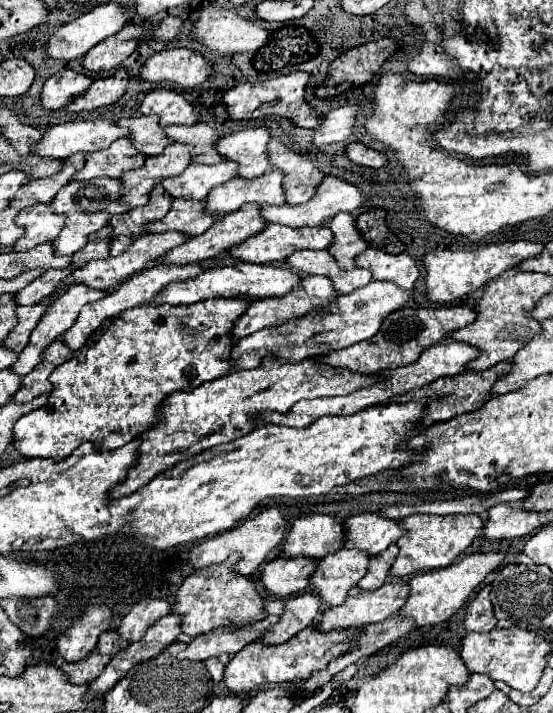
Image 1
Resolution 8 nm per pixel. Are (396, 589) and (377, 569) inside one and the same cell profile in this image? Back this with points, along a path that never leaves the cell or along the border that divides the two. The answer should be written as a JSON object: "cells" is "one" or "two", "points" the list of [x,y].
{"cells":"two","points":[[357,586],[362,590],[377,590],[378,588],[381,588],[390,578]]}

